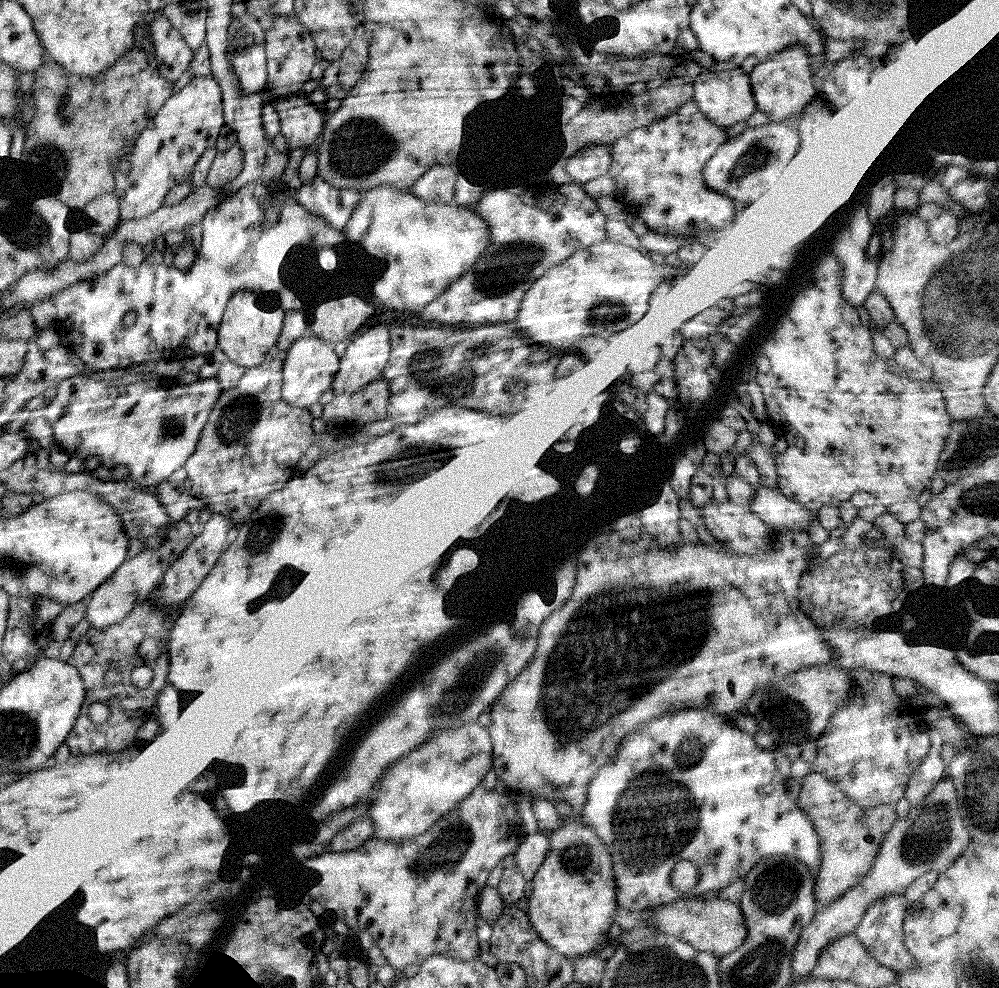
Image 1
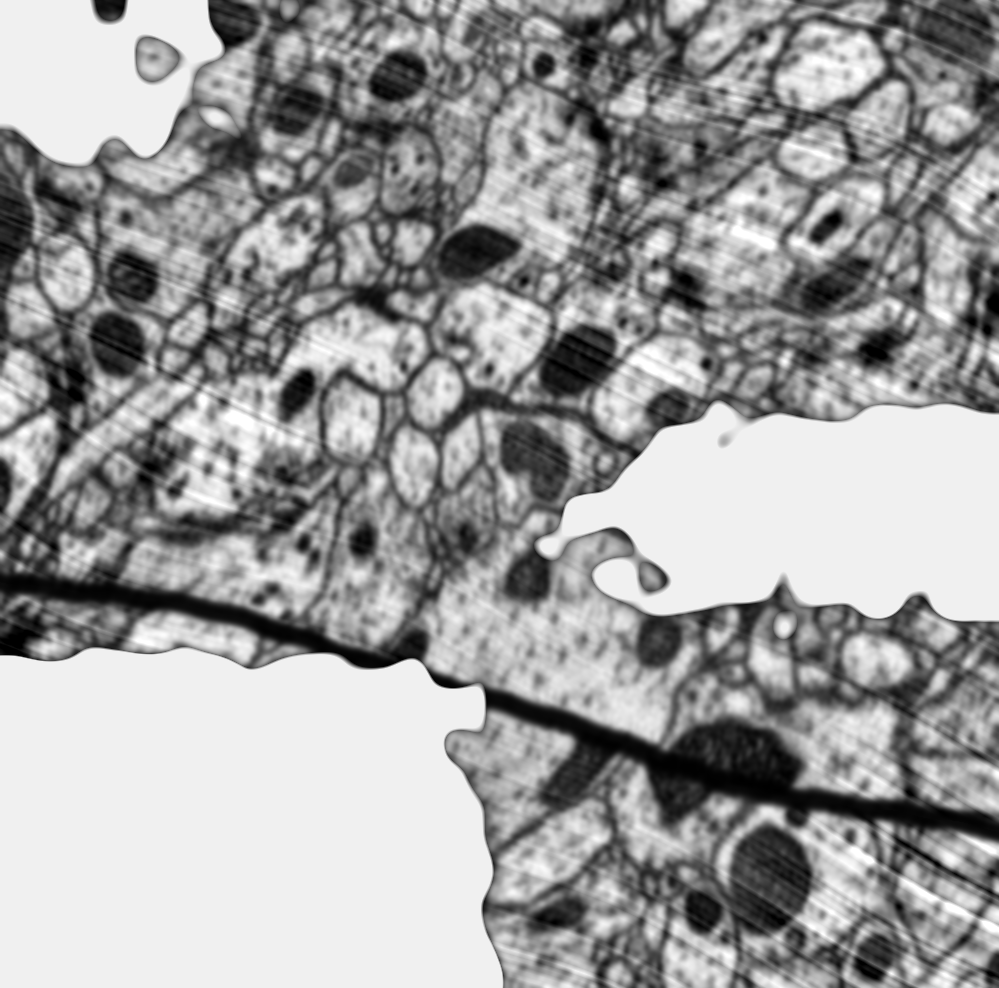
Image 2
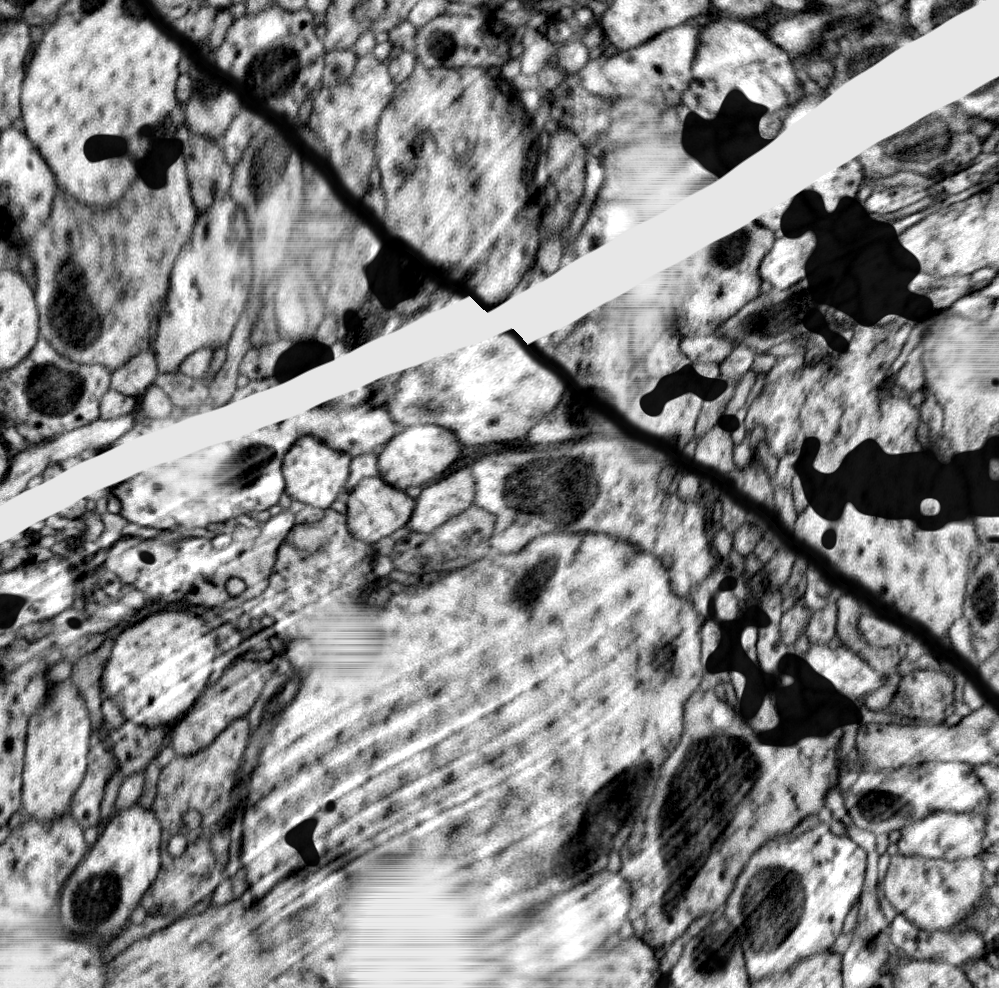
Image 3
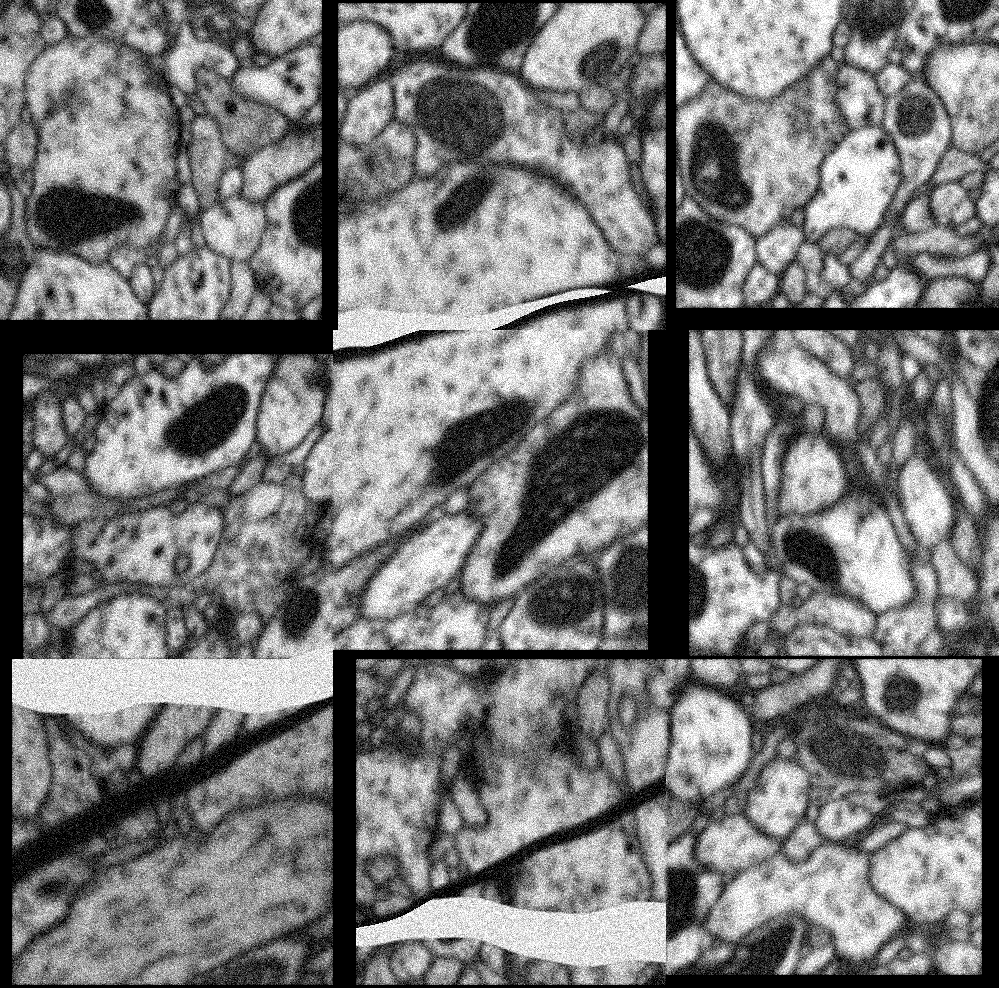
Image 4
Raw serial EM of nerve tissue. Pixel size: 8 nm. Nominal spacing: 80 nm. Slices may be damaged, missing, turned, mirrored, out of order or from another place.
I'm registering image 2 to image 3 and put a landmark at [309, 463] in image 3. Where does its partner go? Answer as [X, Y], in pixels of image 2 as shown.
[345, 396]

